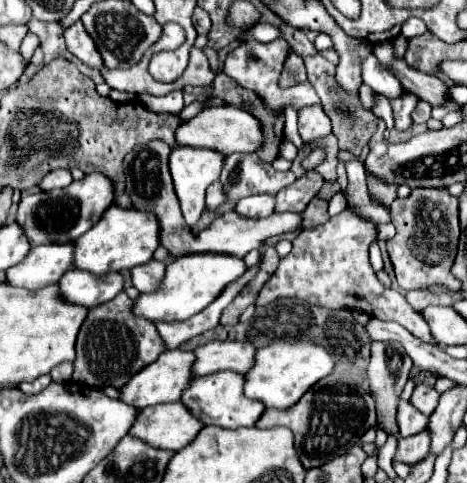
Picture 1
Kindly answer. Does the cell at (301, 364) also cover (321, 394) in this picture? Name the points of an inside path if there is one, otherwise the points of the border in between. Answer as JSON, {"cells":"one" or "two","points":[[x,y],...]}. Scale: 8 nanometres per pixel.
{"cells":"two","points":[[266,407],[279,410],[290,408],[298,404],[303,394],[309,388],[314,387],[316,383],[319,383],[319,380],[334,373]]}

